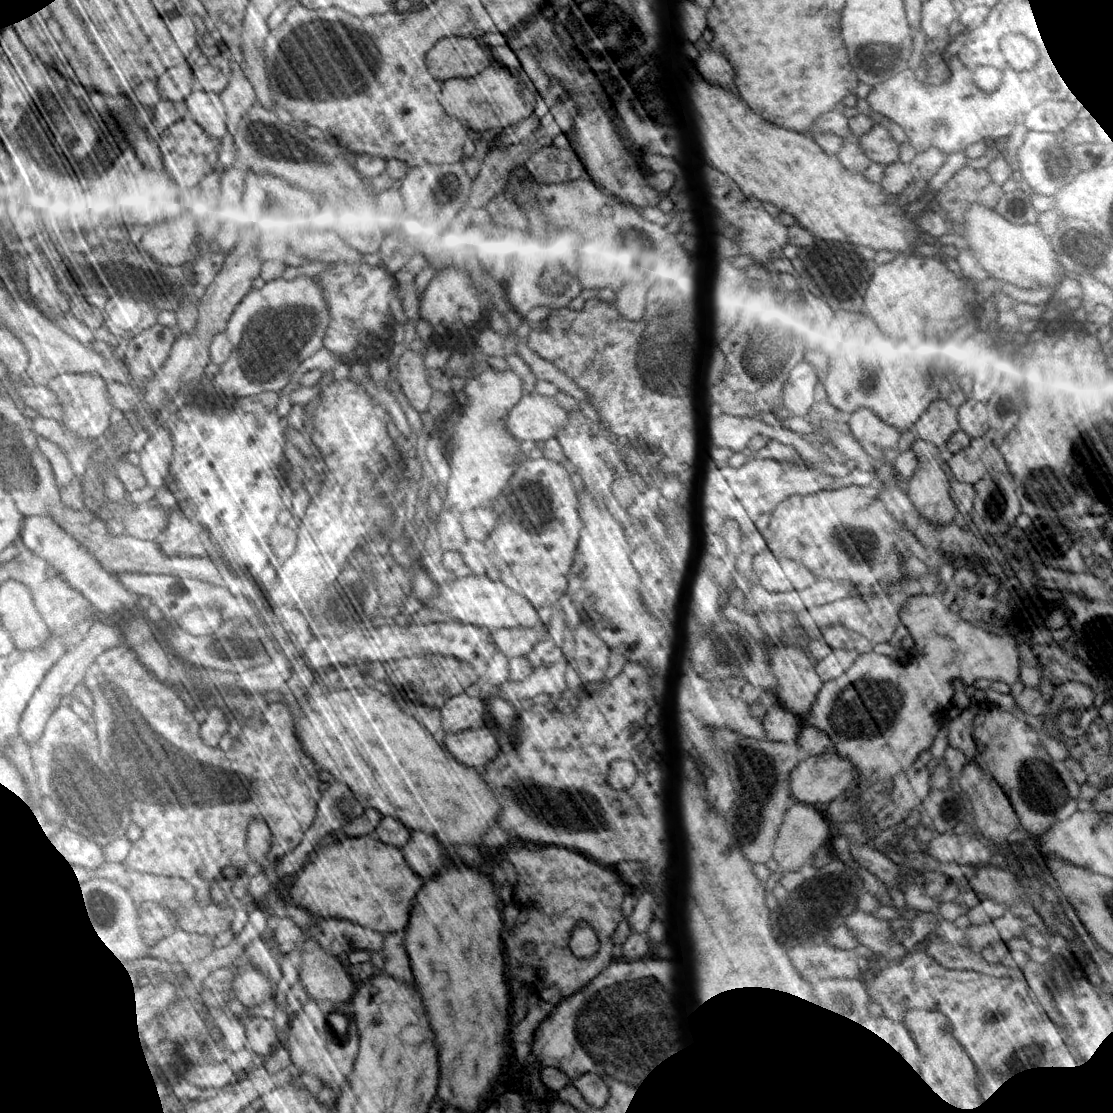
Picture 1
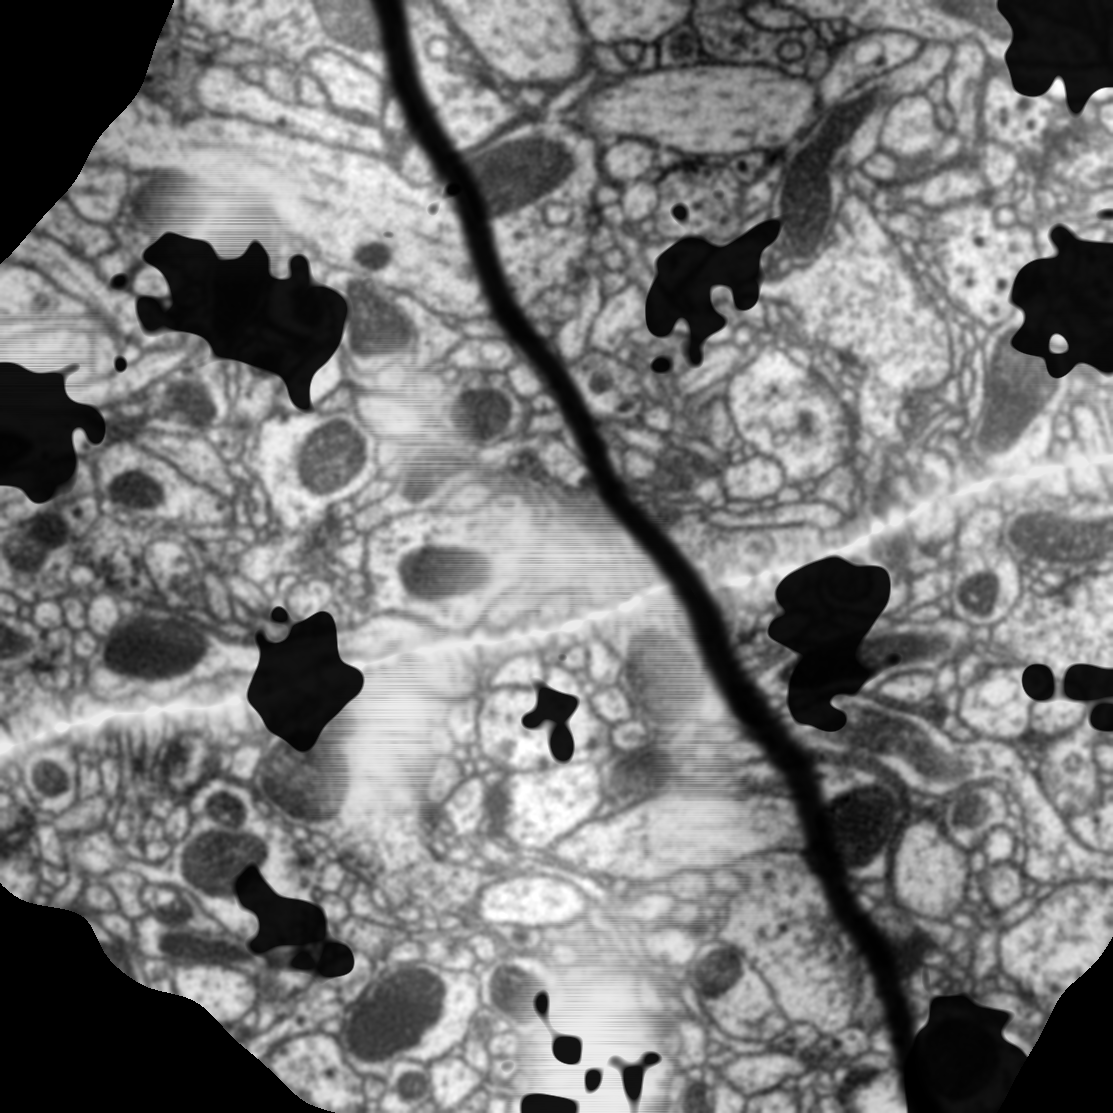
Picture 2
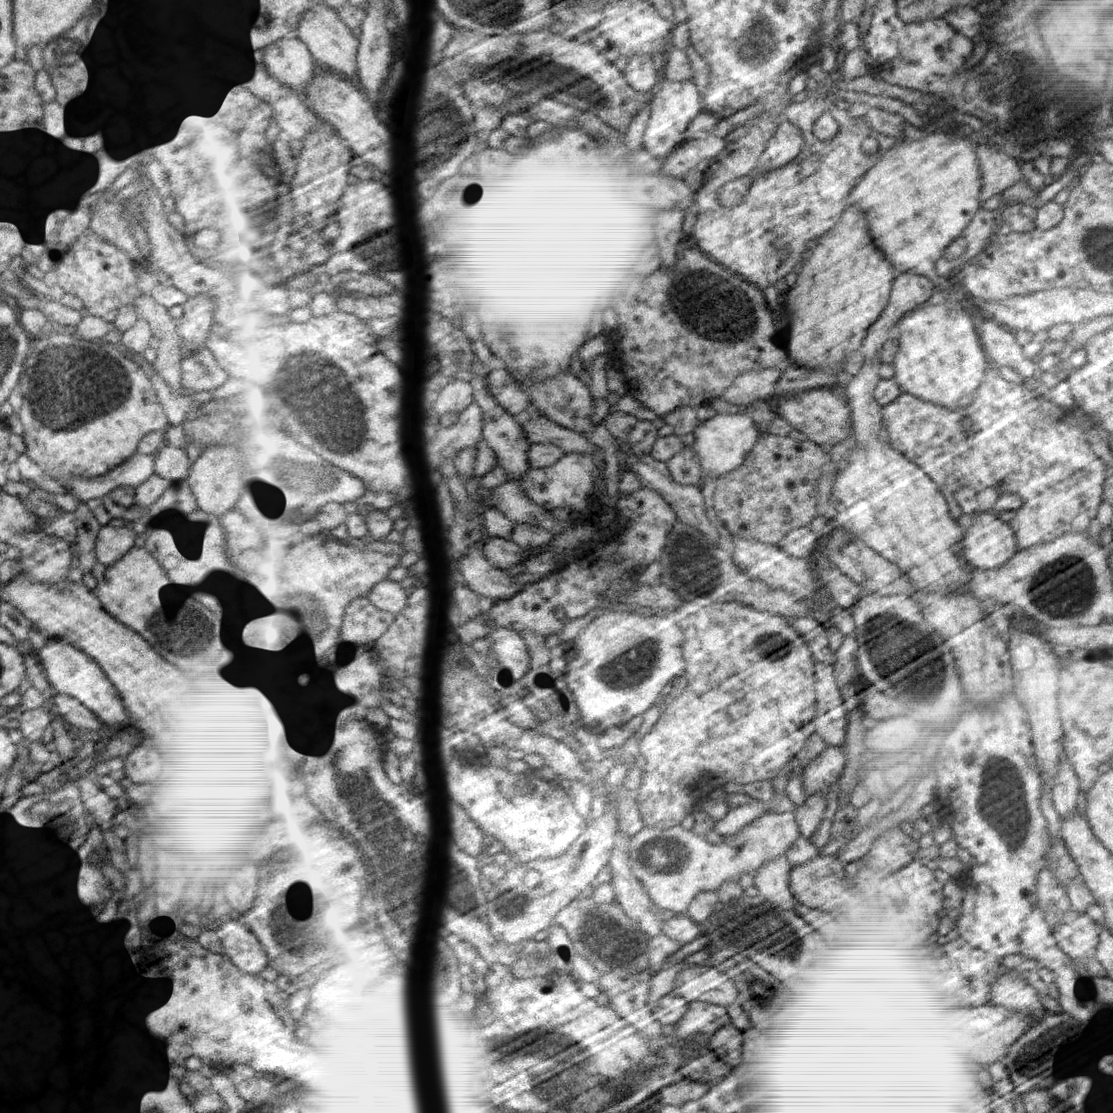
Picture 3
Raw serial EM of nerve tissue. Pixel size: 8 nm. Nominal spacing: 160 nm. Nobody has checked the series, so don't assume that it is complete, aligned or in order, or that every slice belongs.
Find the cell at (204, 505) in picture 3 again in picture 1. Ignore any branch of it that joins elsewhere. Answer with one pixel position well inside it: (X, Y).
(928, 490)

